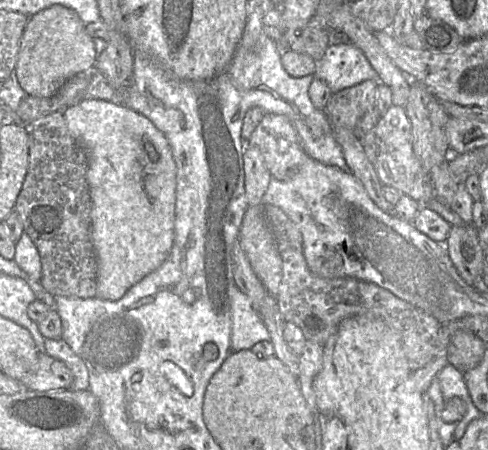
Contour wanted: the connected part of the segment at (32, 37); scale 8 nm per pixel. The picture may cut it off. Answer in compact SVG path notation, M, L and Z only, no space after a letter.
M52 5L29 18L15 66L17 80L26 95L52 98L70 78L95 68L95 42L85 27L73 9L61 5Z

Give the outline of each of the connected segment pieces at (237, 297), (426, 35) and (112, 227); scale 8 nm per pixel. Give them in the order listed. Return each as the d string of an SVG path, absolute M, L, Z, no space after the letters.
M234 288L231 313L231 352L251 349L257 342L270 339L269 331L258 311L239 288Z
M427 14L415 18L414 30L420 35L424 49L433 52L451 53L465 41L452 26Z
M85 99L63 110L69 132L88 156L91 236L97 258L96 298L117 301L170 256L175 237L177 167L171 146L146 117L124 106Z

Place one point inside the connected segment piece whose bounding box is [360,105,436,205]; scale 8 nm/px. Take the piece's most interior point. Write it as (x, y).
(388, 146)

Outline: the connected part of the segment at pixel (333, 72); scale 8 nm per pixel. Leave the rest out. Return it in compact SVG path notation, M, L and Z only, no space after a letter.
M350 41L338 45L329 45L322 59L316 63L314 75L323 80L333 93L366 80L378 80L377 72L373 69L362 50Z

